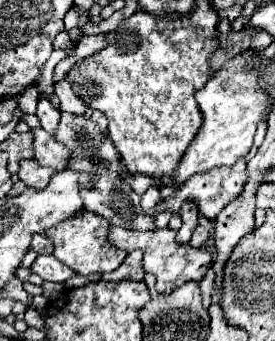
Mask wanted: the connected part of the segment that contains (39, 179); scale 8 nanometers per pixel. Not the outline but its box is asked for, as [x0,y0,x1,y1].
[20,160,54,190]

